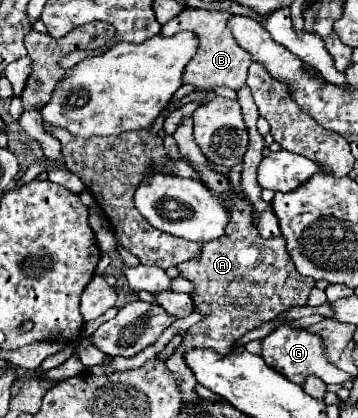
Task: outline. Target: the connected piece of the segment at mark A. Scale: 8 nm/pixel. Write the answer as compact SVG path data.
M185 118L179 124L173 138L177 140L181 154L189 158L193 168L199 172L201 182L205 182L213 190L213 194L221 196L231 210L231 220L225 228L225 234L219 240L205 242L201 248L201 258L177 266L181 276L195 284L195 292L191 294L195 308L205 314L203 322L189 328L189 336L185 338L187 344L193 344L193 348L211 348L227 356L233 352L233 344L245 332L257 328L267 320L277 318L283 310L289 310L291 306L305 306L315 280L297 274L281 236L265 240L261 238L257 228L253 228L249 202L243 198L243 194L233 194L227 176L215 172L207 158L201 154L193 138L191 118Z

